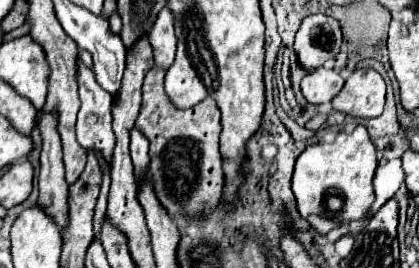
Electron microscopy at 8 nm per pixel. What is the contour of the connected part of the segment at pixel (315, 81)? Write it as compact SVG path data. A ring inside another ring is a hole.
M321 66L301 80L301 92L309 104L323 104L331 102L339 94L343 82L345 80L339 76L337 70L327 70Z

